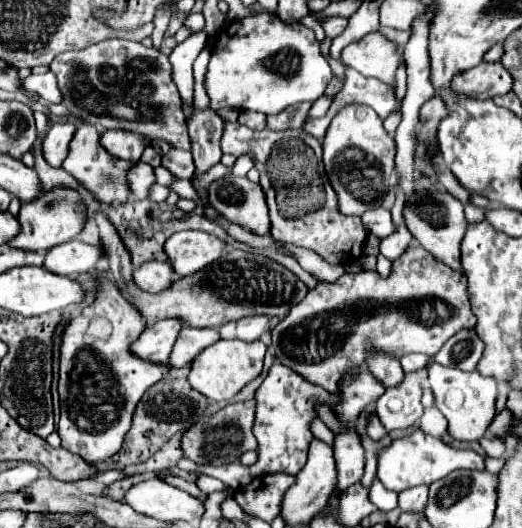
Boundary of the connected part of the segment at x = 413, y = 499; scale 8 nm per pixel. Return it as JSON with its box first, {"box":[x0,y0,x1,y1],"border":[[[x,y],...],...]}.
{"box":[398,486,428,512],"border":[[[414,486],[414,488],[398,494],[398,504],[400,504],[402,512],[408,512],[408,510],[422,512],[426,498],[428,498],[428,486]]]}

